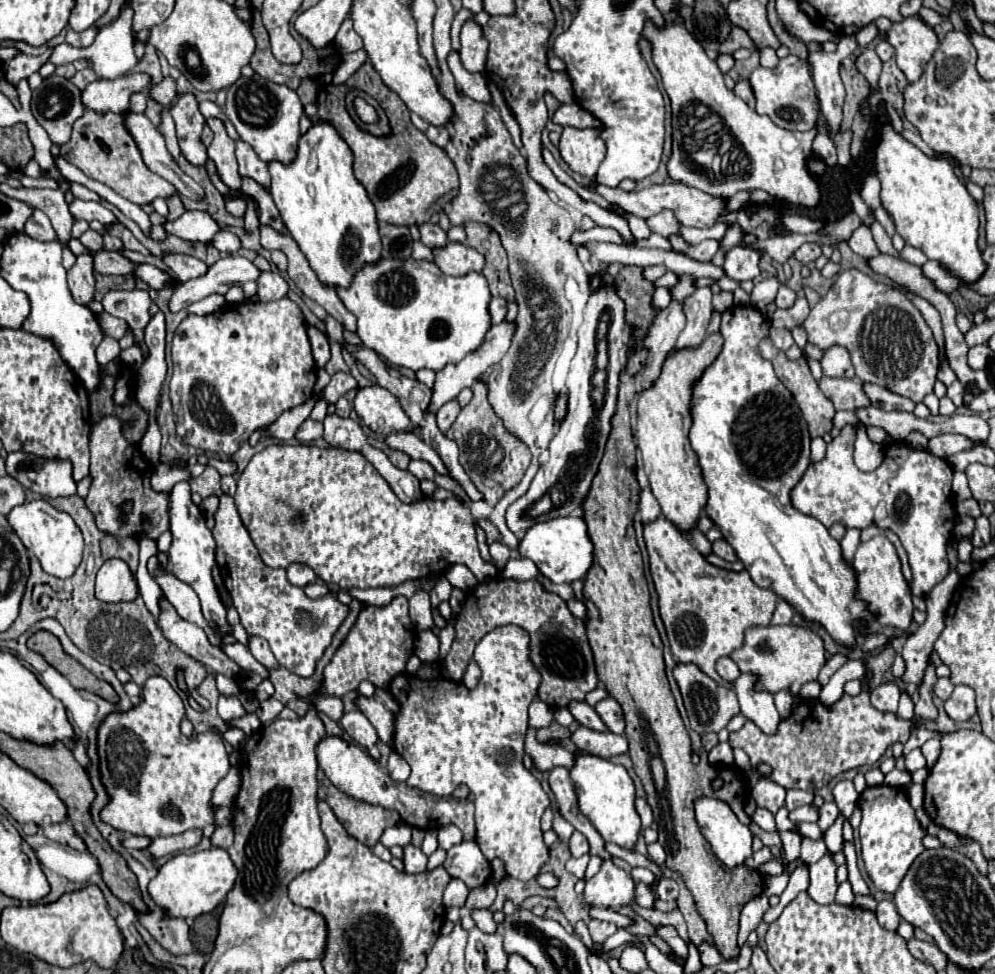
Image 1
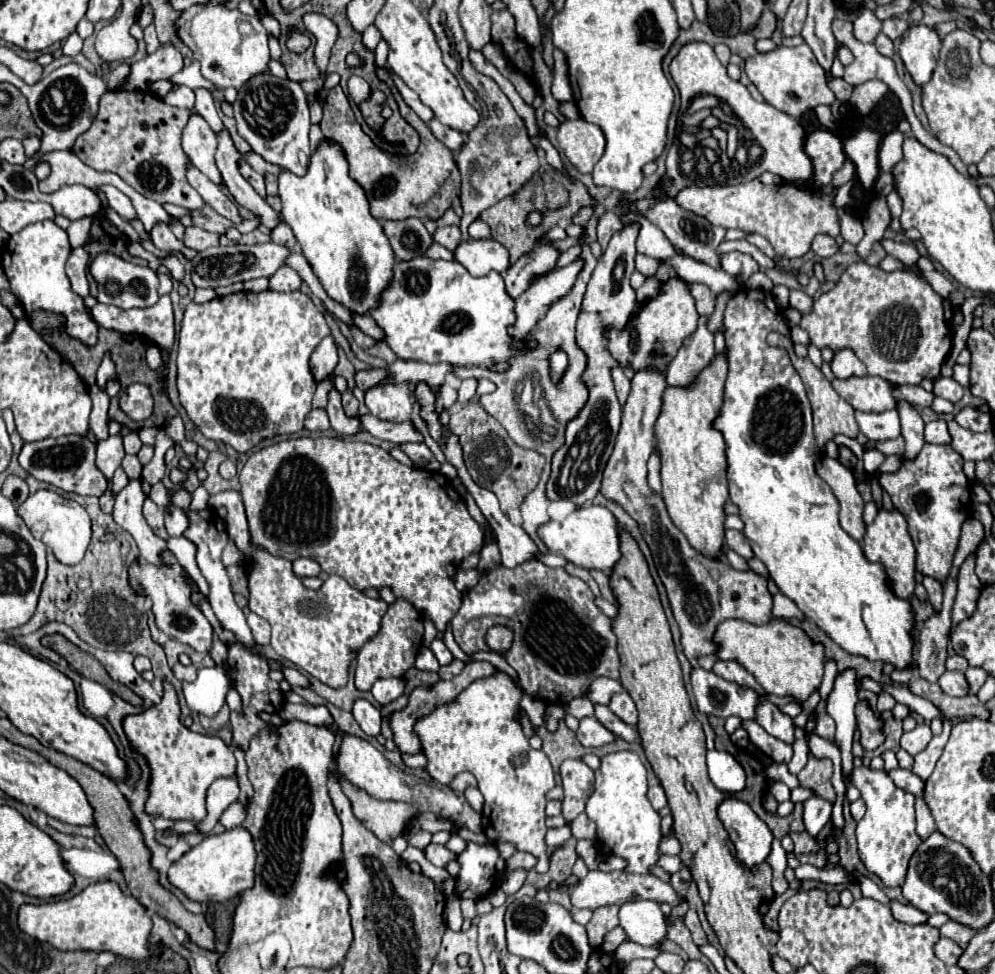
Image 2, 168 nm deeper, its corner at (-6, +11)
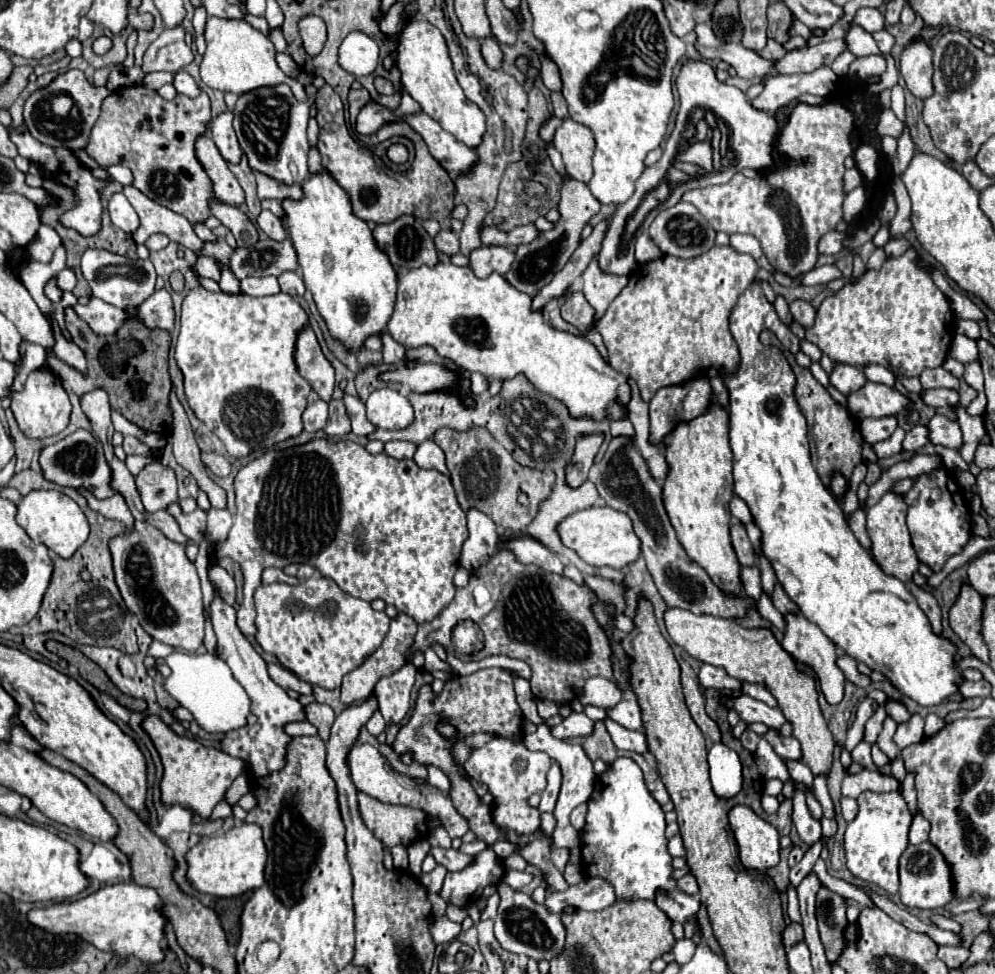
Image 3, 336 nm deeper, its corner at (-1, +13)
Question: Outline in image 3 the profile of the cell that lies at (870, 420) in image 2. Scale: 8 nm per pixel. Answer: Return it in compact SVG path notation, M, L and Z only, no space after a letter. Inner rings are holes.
M865 417L859 423L859 431L863 435L863 439L867 443L879 443L885 441L887 437L891 437L891 433L897 429L897 417L881 417L881 419L873 419L873 417Z

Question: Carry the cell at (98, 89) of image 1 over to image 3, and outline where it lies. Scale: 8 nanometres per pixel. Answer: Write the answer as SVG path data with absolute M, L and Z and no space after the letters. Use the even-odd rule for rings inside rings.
M181 27L165 29L145 51L143 73L151 71L181 71L193 61L191 47L185 45L185 31Z

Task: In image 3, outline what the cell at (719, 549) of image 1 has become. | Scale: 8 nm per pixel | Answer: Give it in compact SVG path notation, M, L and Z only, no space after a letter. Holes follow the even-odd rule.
M739 521L731 523L731 543L733 543L733 549L737 553L739 563L741 565L753 565L755 551L753 551L749 537L747 537L747 531L743 529L743 525Z

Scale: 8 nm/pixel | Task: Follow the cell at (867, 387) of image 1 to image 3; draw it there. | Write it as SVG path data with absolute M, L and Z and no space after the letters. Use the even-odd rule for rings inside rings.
M923 389L919 393L919 397L929 407L947 407L947 405L955 405L959 401L957 391L953 391L953 389Z

